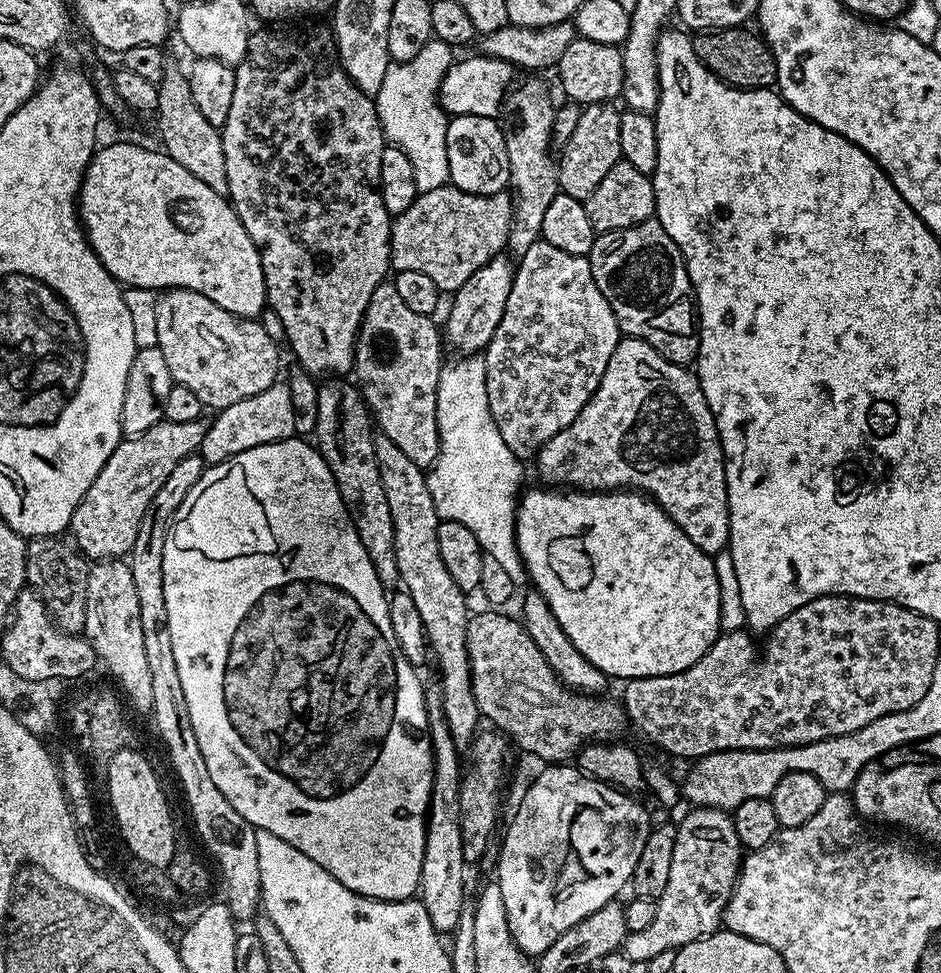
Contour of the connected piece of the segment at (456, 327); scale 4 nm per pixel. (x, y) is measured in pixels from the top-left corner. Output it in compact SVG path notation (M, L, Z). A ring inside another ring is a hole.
M501 254L495 256L490 262L486 262L486 266L482 266L478 270L474 270L474 274L470 274L470 278L466 278L466 282L462 282L462 286L451 297L452 305L448 308L448 317L445 318L444 324L442 320L442 336L452 348L457 348L460 354L480 354L487 349L490 338L494 338L494 330L498 330L498 322L502 322L502 314L506 310L506 298L510 298L510 286L514 275L513 265L508 265L509 257Z

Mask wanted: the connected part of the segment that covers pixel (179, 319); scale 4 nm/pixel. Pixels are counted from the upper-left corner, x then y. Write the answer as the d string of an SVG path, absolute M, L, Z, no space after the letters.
M174 288L165 291L157 302L156 347L162 350L162 358L166 358L166 366L170 366L173 381L190 389L204 404L205 409L219 410L242 398L262 394L262 390L277 383L280 352L276 349L271 334L260 322L256 318L230 314L222 310L222 306L210 302L210 298L191 292L189 288Z

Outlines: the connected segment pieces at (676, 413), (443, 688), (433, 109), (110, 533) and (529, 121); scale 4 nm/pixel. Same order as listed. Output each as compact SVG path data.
M621 339L614 354L610 354L606 374L602 374L602 382L598 382L598 390L594 390L590 402L582 406L578 418L566 430L554 434L550 442L541 446L534 463L544 479L541 481L548 486L567 486L586 492L639 490L656 502L698 550L715 554L728 547L730 518L724 451L700 377L685 365L670 362L646 342Z
M383 434L373 435L374 454L378 462L378 474L382 474L382 486L386 490L386 502L390 502L390 518L394 522L394 554L398 558L400 584L414 600L421 614L424 634L430 656L436 659L440 671L440 705L444 721L450 726L450 734L457 748L464 750L471 745L482 724L480 707L474 702L470 658L466 646L466 630L470 613L464 601L465 592L450 578L438 554L438 526L440 515L434 510L434 498L430 498L425 469L414 466L402 449L394 446Z
M438 39L429 40L410 62L389 63L382 86L374 93L376 113L389 145L401 148L414 166L417 193L445 187L449 183L450 162L446 146L449 117L440 107L440 84L454 62L453 45Z
M204 418L194 422L163 419L142 434L121 439L72 515L71 539L87 559L89 556L89 561L115 560L128 554L142 516L150 502L154 502L154 494L158 494L174 466L199 449L208 426L209 421Z
M540 80L513 87L506 97L506 116L513 124L512 132L506 136L508 169L512 175L511 191L514 193L512 209L512 229L508 235L507 251L519 258L526 254L531 244L541 239L542 218L550 202L554 202L558 191L558 164L552 152L552 127L556 121L556 108L548 97L548 88Z

